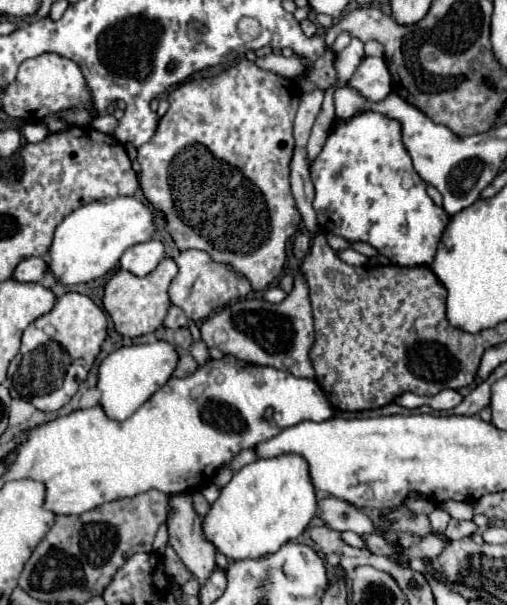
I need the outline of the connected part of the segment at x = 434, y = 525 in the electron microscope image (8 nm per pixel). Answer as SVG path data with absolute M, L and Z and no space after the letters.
M437 507L433 513L431 513L431 517L429 517L429 523L431 523L431 533L443 533L445 531L445 527L447 527L447 523L449 523L449 513L447 511L443 511L441 507Z

